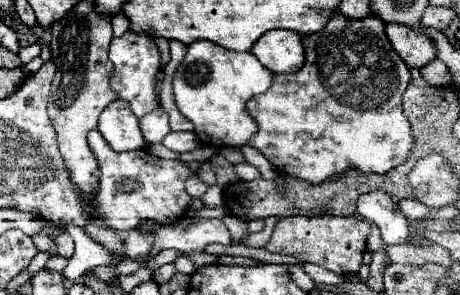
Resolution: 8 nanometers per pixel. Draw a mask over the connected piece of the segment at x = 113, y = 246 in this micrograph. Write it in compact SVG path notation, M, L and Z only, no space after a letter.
M89 219L89 223L85 225L85 233L101 243L103 247L107 247L115 257L121 257L123 255L123 243L115 237L115 231L109 229L109 227L97 227L97 219Z

